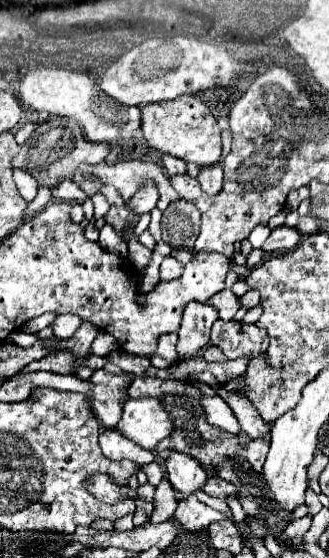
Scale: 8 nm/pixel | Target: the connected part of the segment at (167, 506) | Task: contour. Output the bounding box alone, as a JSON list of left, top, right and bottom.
[146,479,178,523]

